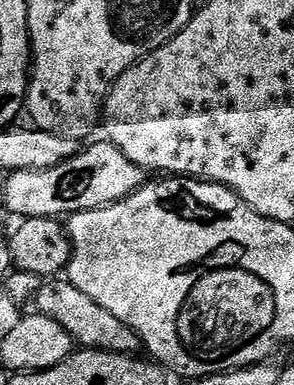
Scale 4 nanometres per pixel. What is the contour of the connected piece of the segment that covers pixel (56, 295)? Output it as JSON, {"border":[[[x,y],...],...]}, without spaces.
{"border":[[[68,280],[46,281],[37,293],[35,306],[40,313],[55,320],[55,324],[63,324],[65,331],[82,350],[108,350],[110,354],[133,356],[142,349],[141,338],[130,326],[111,316],[103,304],[95,304],[87,292],[79,292],[79,288],[75,288],[75,284]]]}

